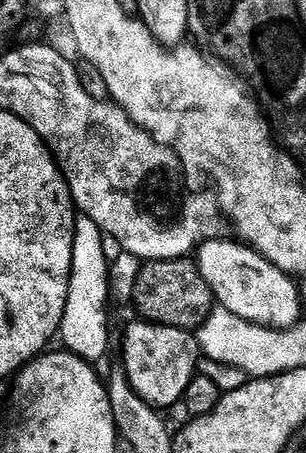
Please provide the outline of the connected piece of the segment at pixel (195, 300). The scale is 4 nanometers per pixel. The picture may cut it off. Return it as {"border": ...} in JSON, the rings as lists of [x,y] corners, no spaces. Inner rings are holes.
{"border":[[[186,258],[180,260],[153,260],[142,265],[139,277],[135,284],[133,299],[134,306],[139,307],[138,315],[146,320],[148,324],[160,324],[161,326],[173,326],[186,332],[199,330],[211,317],[217,301],[211,287],[202,274],[199,273],[198,263],[194,259]]]}

